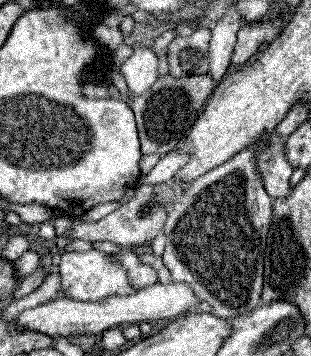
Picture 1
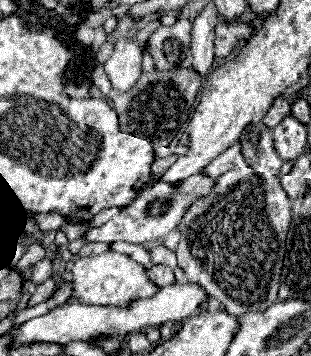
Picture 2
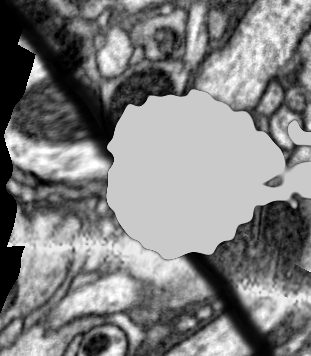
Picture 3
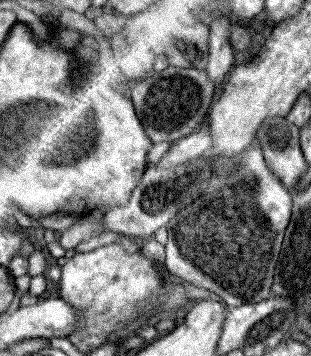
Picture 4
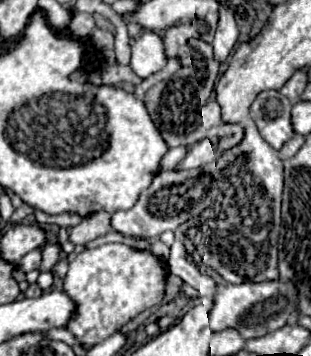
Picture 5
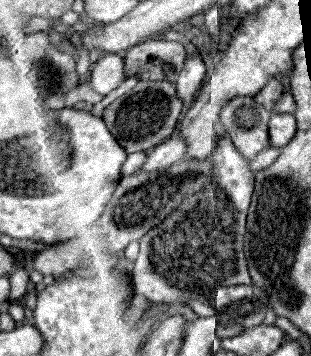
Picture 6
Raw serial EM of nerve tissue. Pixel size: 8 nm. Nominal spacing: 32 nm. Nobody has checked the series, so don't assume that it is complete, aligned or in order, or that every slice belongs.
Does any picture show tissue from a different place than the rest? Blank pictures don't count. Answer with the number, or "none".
none

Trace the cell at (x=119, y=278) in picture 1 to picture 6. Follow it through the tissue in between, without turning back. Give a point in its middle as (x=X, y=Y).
(x=77, y=328)

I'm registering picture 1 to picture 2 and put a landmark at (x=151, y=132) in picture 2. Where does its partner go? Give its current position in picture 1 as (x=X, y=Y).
(x=162, y=132)

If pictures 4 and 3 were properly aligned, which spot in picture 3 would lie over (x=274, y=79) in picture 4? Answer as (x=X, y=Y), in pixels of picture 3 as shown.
(x=245, y=65)

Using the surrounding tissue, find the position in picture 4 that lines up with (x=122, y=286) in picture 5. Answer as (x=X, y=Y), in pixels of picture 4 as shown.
(x=118, y=291)

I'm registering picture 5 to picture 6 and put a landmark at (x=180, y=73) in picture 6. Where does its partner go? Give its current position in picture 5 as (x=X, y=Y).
(x=214, y=34)

